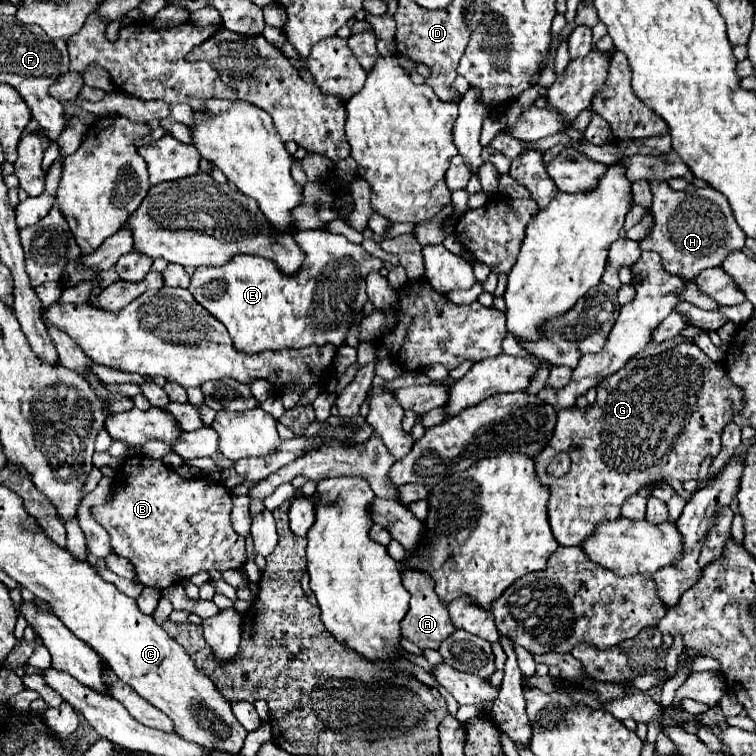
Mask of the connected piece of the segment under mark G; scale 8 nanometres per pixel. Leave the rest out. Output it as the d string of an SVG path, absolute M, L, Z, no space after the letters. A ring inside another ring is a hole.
M682 341L660 355L630 359L618 373L600 381L596 403L560 409L548 447L534 457L540 483L550 487L548 519L556 541L560 545L580 545L600 521L614 521L620 517L622 503L644 485L652 487L668 477L676 481L696 479L700 463L706 457L714 459L716 453L720 453L720 433L724 425L734 419L740 405L744 405L744 391L738 385L732 385L728 373L708 359L694 341ZM556 453L568 453L570 457L570 471L564 477L552 477L546 471Z

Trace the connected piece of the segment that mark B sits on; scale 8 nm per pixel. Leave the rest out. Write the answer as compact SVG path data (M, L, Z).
M142 453L126 457L116 473L112 499L100 507L92 507L90 511L92 517L108 531L112 551L126 557L134 565L136 579L146 587L166 589L168 585L174 585L200 571L240 569L246 563L244 537L234 531L230 521L232 495L228 487L222 483L212 483L204 477L184 479L160 459L152 459Z

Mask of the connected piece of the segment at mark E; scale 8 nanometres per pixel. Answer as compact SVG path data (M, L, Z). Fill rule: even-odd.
M326 229L296 231L294 241L306 255L304 265L294 275L280 273L274 261L254 255L236 255L226 265L216 269L200 267L192 275L190 293L224 323L234 347L244 353L326 343L342 347L356 313L368 301L366 275L384 267L384 261L366 253L362 245L354 245L344 235Z

